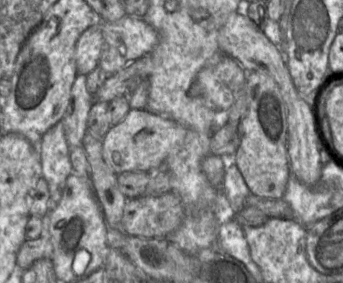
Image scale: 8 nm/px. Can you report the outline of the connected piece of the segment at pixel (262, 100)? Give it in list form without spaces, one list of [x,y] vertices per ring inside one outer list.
[[[248,72],[243,92],[246,97],[246,112],[239,125],[239,145],[233,155],[233,162],[251,194],[261,198],[282,199],[288,179],[293,175],[287,152],[285,102],[278,84],[266,72]]]

